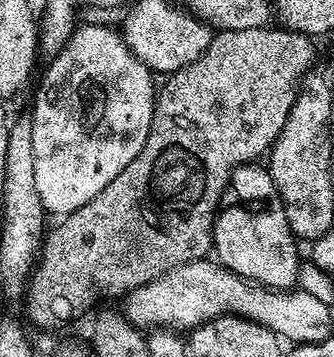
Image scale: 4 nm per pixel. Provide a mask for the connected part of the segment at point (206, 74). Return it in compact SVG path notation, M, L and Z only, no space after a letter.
M268 26L253 30L229 30L228 32L219 30L212 35L205 54L201 54L201 58L197 58L197 62L189 62L189 66L170 73L164 79L167 81L161 84L158 89L149 134L145 138L145 146L141 146L141 150L137 154L137 158L133 158L133 162L129 162L129 166L125 166L125 170L121 170L121 174L117 174L117 178L113 178L113 182L109 182L109 186L105 186L105 190L101 190L101 194L97 194L97 198L85 202L85 206L62 217L58 221L59 225L52 232L50 229L46 233L41 251L38 253L38 263L35 264L30 281L26 286L26 319L28 321L31 319L39 328L59 328L62 326L63 320L71 320L74 316L89 311L94 306L95 300L101 299L102 296L126 297L127 293L133 291L137 286L153 282L157 277L165 275L177 266L185 266L194 260L204 259L213 248L211 228L215 225L215 213L219 207L219 199L223 197L223 191L227 188L227 183L231 181L231 171L241 164L258 161L260 159L258 156L262 152L264 155L281 134L289 110L295 101L297 91L295 80L301 79L307 67L315 60L315 48L311 44L314 44L312 37L305 36L302 32L290 31L282 26Z

